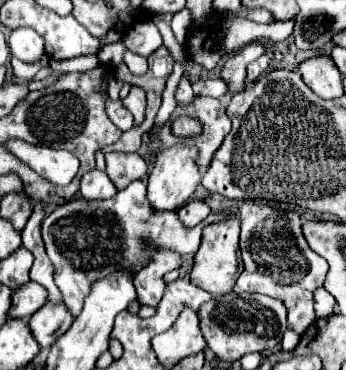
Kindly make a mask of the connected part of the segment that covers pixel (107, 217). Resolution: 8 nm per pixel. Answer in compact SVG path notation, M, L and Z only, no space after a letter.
M132 181L112 199L86 201L78 197L56 207L42 223L42 237L46 243L46 253L56 269L54 281L64 295L64 305L74 317L78 317L84 297L90 293L96 281L120 269L138 273L150 263L156 249L168 249L180 255L196 253L200 245L200 231L206 225L222 221L230 215L232 211L214 211L204 223L196 225L194 229L186 229L182 227L176 213L160 213L158 209L152 209L152 205L148 205L144 181Z

